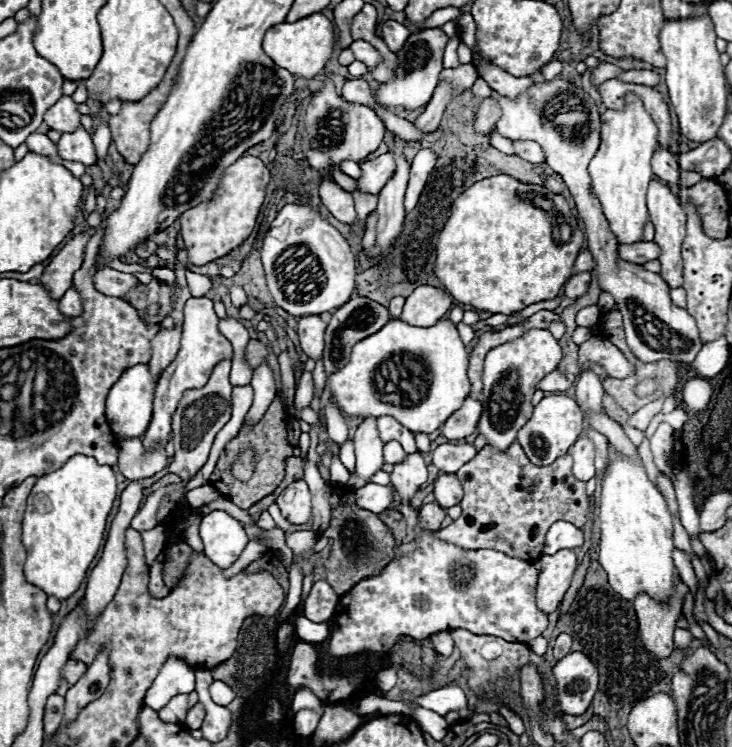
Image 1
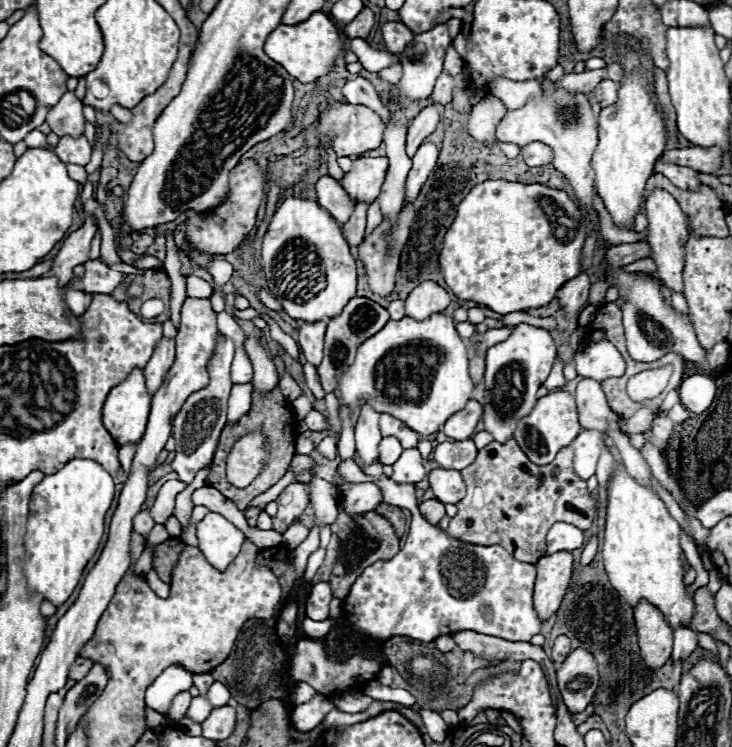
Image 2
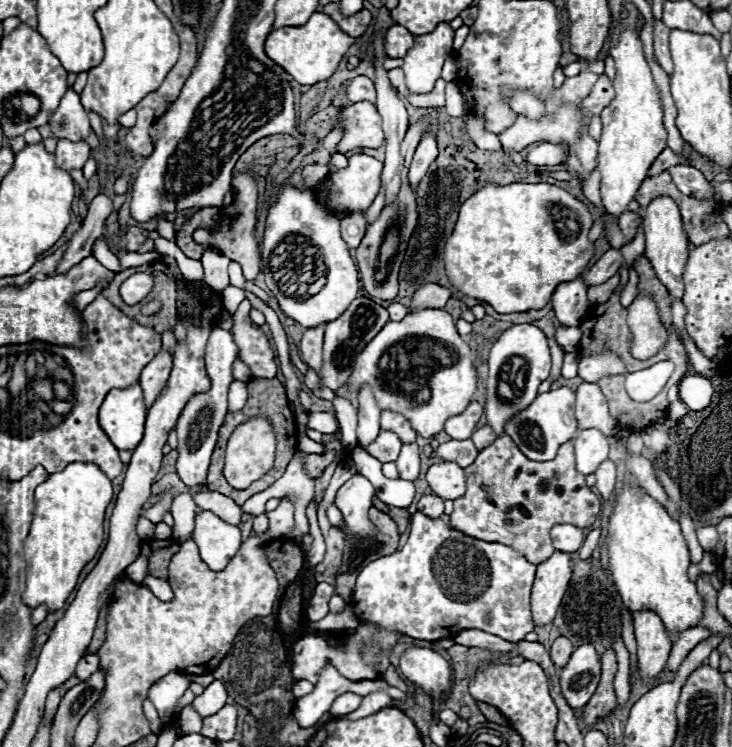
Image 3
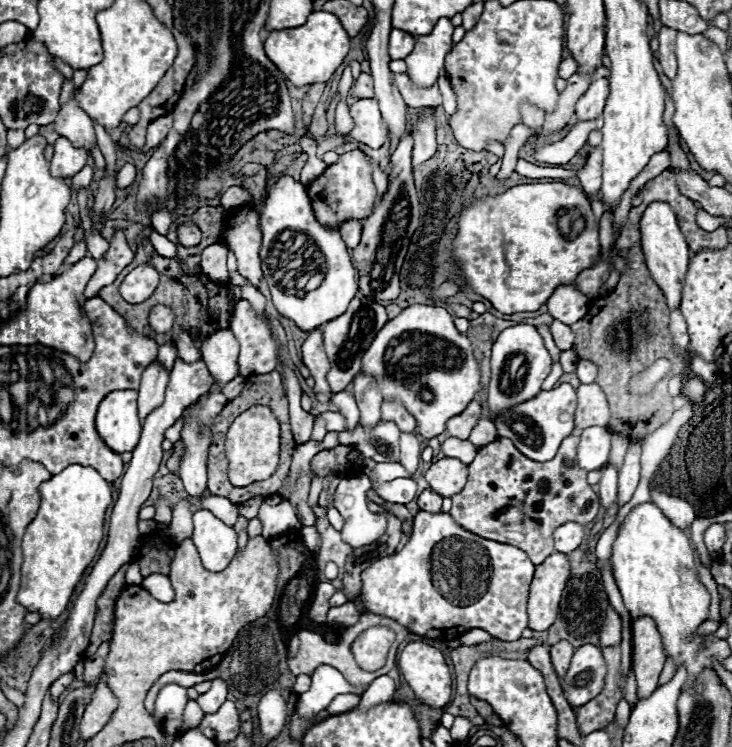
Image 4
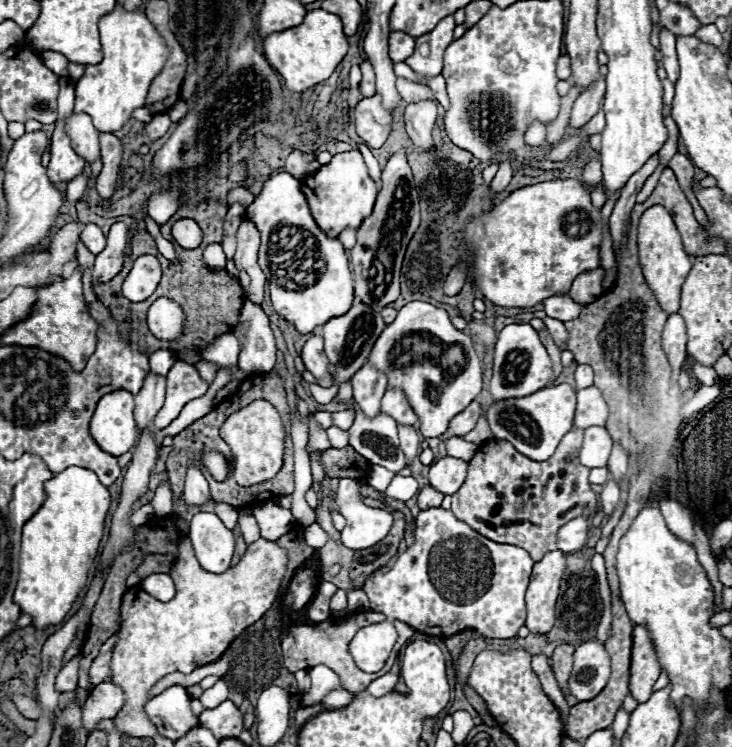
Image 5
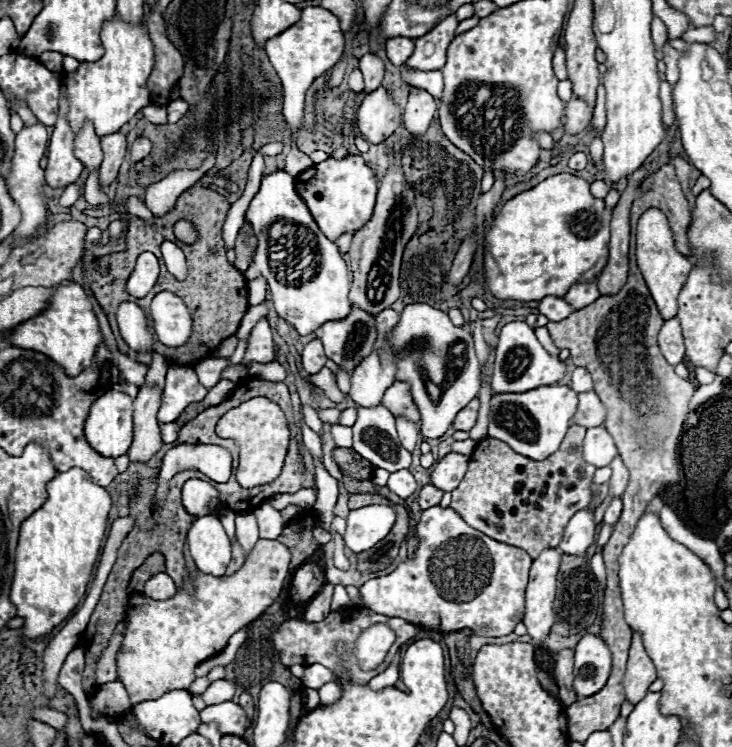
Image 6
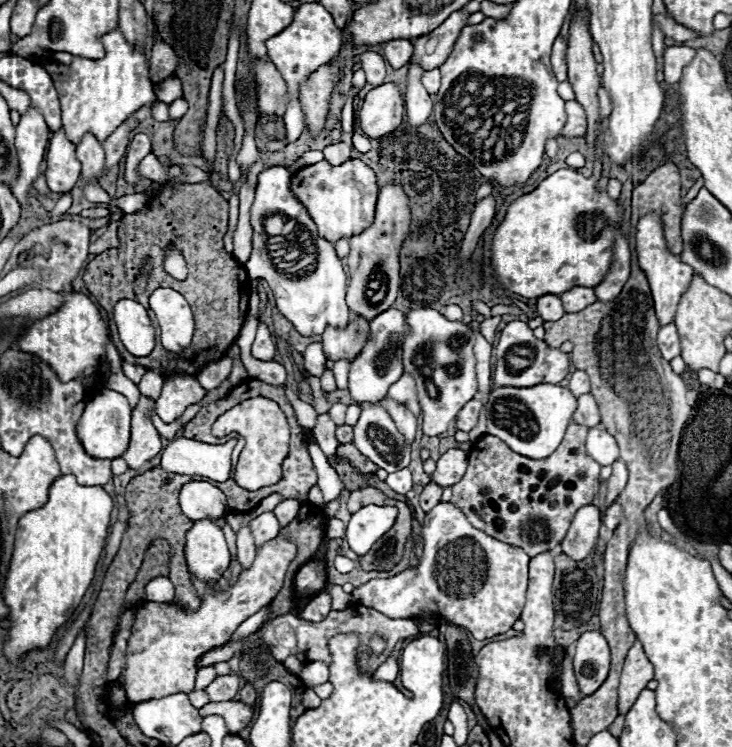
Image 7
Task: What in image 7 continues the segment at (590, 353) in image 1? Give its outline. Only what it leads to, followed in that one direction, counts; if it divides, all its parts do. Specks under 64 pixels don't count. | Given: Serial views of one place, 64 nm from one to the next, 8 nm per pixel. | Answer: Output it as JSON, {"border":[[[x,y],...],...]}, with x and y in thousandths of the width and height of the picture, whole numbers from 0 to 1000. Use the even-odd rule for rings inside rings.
{"border":[[[784,495],[781,506],[776,511],[776,519],[784,530],[792,530],[795,525],[806,525],[806,506],[798,495]]]}

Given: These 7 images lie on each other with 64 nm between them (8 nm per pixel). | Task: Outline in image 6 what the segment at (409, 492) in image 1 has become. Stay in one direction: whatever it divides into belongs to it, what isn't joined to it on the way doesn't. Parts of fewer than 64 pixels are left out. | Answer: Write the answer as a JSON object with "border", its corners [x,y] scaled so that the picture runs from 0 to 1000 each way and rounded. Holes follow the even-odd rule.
{"border":[[[541,560],[541,570],[544,570],[544,584],[546,584],[546,592],[549,597],[563,605],[571,594],[571,576],[568,576],[568,568],[560,565],[560,562],[549,562],[549,560]]]}

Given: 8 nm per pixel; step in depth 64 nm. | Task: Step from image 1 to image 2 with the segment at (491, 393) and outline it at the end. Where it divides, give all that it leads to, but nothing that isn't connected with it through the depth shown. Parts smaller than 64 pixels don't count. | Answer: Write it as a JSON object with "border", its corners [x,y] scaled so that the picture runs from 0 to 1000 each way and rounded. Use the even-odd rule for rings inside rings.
{"border":[[[710,434],[702,439],[699,450],[686,461],[678,461],[664,474],[664,530],[661,530],[661,576],[672,581],[675,592],[694,592],[708,570],[708,565],[721,557],[732,541],[732,522],[749,506],[754,487],[762,477],[757,455],[749,442]]]}

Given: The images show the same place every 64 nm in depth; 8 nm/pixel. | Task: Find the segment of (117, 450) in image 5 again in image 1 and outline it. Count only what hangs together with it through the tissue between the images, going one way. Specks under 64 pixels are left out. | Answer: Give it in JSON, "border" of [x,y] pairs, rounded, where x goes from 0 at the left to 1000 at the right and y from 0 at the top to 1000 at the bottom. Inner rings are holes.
{"border":[[[186,487],[178,495],[172,495],[161,511],[153,517],[148,535],[145,535],[145,560],[153,573],[153,578],[167,589],[167,584],[194,584],[208,562],[208,535],[210,535],[210,522],[213,522],[213,509],[205,501],[202,487]]]}

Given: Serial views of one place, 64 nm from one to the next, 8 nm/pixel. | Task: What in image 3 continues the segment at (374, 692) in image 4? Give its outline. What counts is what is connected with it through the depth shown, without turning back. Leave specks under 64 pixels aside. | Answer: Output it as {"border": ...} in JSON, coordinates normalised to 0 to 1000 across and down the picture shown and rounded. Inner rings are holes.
{"border":[[[522,926],[503,929],[503,932],[495,934],[495,945],[489,950],[484,950],[481,956],[473,956],[473,959],[454,959],[452,963],[473,961],[473,964],[492,964],[492,961],[500,961],[505,956],[519,953],[522,948],[530,948],[533,942],[536,942],[536,937],[527,929],[522,929]]]}

